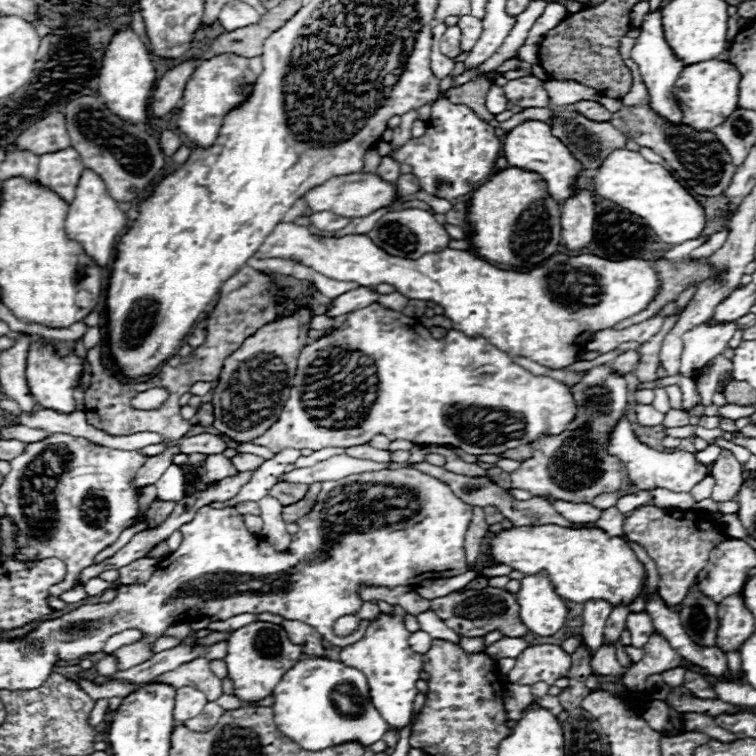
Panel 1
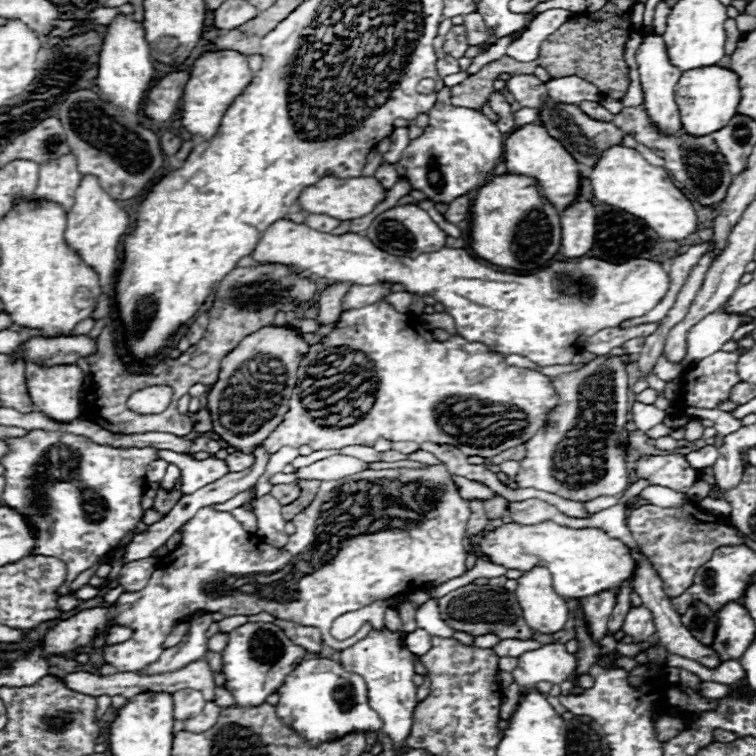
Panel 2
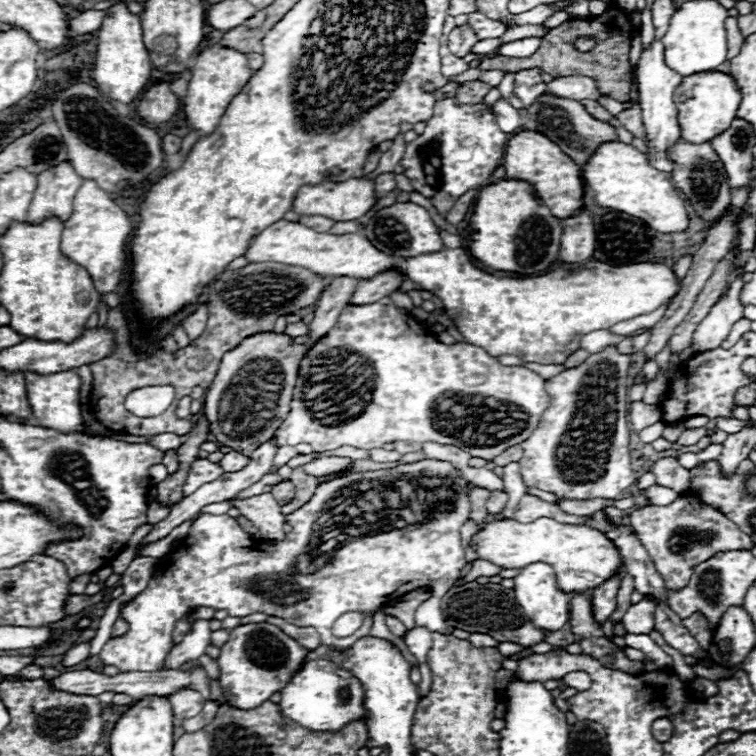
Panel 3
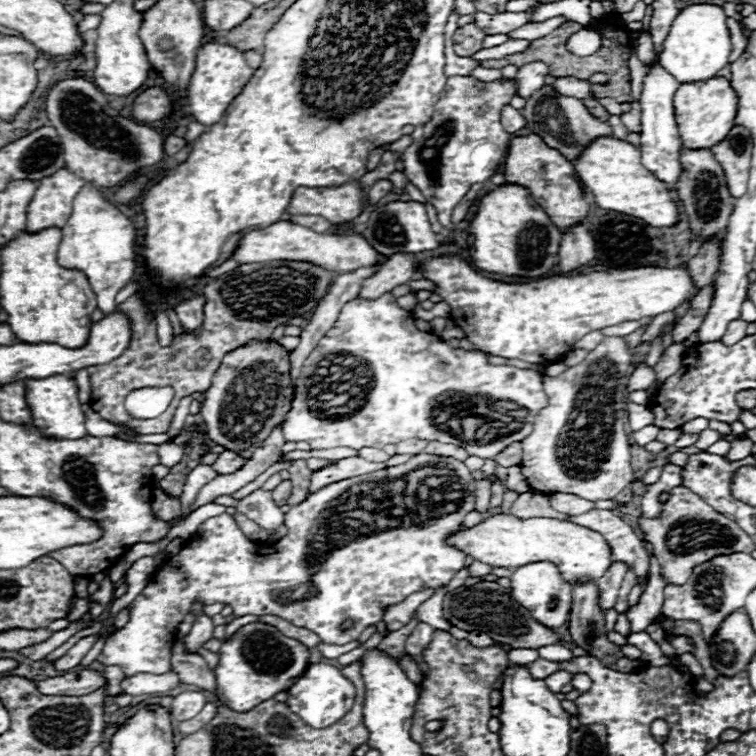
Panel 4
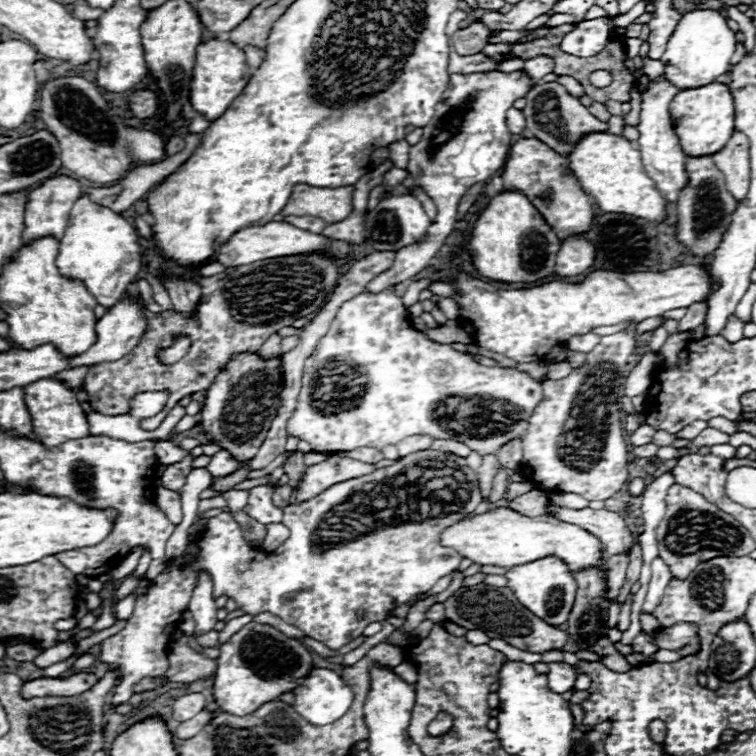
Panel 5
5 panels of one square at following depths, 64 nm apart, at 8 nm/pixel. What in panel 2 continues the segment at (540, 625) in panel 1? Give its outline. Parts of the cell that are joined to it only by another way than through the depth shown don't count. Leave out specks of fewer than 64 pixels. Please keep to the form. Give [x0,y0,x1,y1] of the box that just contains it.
[516,566,568,634]

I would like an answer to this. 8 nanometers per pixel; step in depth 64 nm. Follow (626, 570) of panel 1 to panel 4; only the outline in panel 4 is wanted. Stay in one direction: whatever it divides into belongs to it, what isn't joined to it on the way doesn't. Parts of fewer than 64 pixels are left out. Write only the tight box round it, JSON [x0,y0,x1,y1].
[448,514,612,584]

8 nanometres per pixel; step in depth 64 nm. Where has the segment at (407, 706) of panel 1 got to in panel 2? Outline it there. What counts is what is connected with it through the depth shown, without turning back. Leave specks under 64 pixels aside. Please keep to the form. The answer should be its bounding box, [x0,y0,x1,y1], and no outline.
[340,628,418,752]

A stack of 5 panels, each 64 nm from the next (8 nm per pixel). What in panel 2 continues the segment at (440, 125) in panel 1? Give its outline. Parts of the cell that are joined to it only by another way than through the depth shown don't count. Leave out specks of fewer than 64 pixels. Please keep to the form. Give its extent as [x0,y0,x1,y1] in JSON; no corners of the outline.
[398,88,506,202]

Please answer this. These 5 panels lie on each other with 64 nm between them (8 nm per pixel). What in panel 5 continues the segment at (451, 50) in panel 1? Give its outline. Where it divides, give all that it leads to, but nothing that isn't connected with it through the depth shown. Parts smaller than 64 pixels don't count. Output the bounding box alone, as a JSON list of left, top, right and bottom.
[452,22,490,54]

